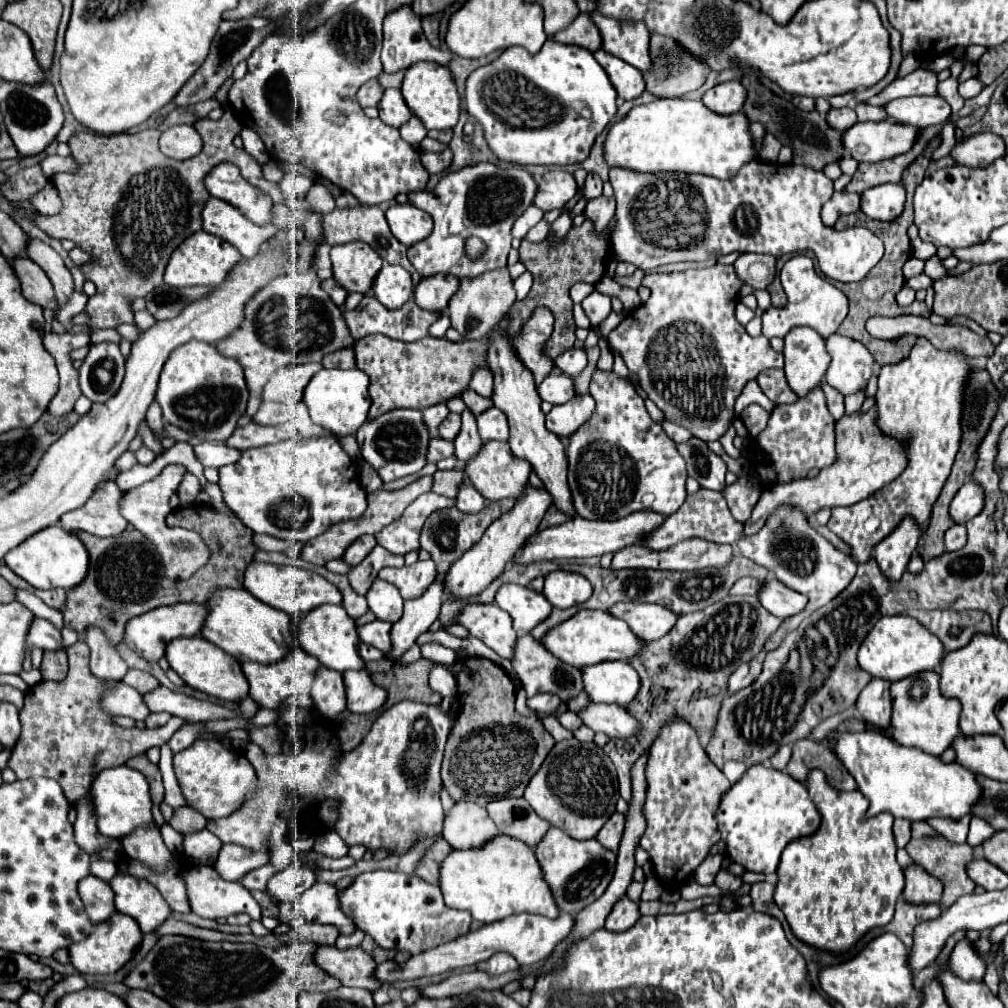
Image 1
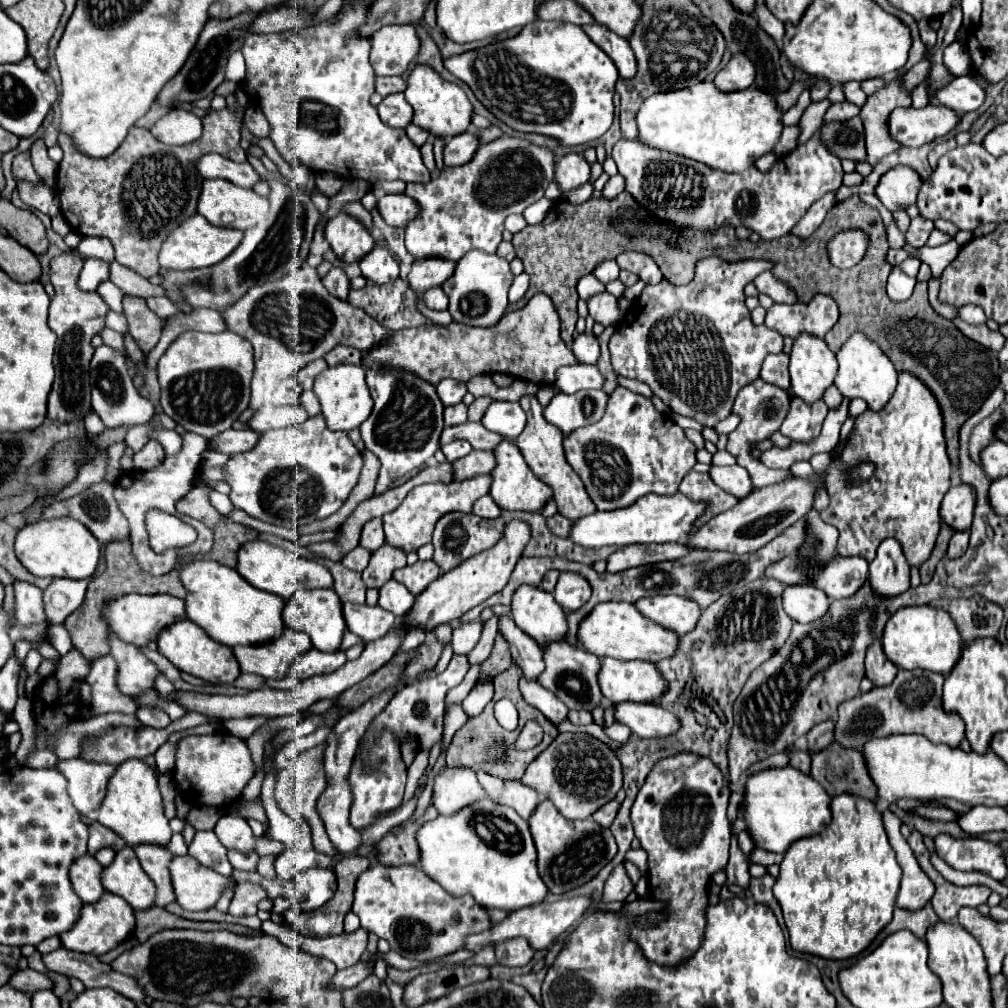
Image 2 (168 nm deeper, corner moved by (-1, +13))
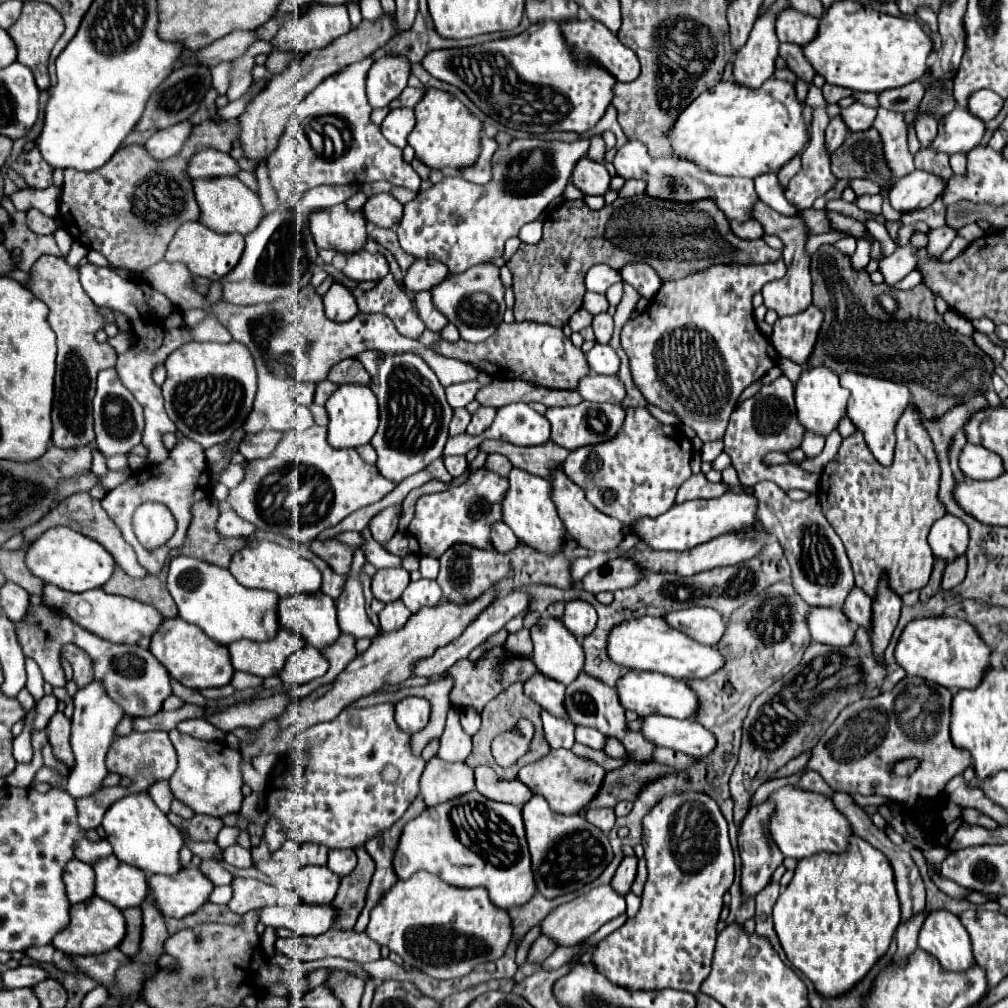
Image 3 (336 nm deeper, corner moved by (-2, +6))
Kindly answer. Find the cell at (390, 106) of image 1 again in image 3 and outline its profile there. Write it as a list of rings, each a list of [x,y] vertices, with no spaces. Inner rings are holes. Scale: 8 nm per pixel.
[[[399,107],[399,109],[391,109],[387,113],[387,117],[381,123],[381,133],[389,143],[403,149],[407,145],[407,137],[413,131],[413,127],[415,127],[413,109]]]

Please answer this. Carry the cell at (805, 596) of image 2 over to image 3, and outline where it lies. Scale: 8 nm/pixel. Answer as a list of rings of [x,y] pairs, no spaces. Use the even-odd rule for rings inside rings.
[[[811,607],[805,621],[813,641],[833,647],[845,647],[853,641],[853,627],[839,607]]]

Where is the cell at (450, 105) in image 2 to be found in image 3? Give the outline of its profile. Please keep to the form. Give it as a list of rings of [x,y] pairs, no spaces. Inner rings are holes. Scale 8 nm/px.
[[[429,89],[415,105],[415,117],[417,125],[407,141],[415,149],[415,157],[419,157],[427,167],[451,167],[459,171],[461,167],[473,165],[473,161],[479,155],[481,121],[457,97],[439,89]]]

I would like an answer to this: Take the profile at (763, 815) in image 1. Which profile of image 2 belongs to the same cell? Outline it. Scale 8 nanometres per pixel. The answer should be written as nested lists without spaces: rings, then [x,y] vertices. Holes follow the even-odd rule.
[[[792,766],[748,776],[744,796],[746,798],[742,804],[748,830],[756,840],[756,846],[768,852],[786,852],[792,842],[816,836],[832,822],[828,792],[824,792],[824,788],[812,776],[806,776]]]

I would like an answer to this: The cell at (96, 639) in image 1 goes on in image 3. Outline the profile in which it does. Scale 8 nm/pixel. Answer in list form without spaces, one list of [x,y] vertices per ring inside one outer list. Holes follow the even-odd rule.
[[[91,681],[89,685],[81,687],[75,695],[75,711],[73,711],[73,727],[71,727],[71,747],[75,755],[75,767],[69,773],[67,791],[75,799],[91,797],[103,787],[103,779],[107,777],[105,767],[105,753],[113,741],[115,727],[125,717],[123,709],[107,695],[105,687],[99,681]]]

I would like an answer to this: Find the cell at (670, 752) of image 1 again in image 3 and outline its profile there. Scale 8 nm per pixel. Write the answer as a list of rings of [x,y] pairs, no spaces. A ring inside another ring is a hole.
[[[673,791],[657,801],[643,817],[643,849],[649,869],[643,903],[635,917],[627,919],[623,927],[599,941],[591,961],[597,969],[617,985],[629,989],[663,989],[673,987],[681,991],[699,991],[699,985],[709,975],[711,957],[717,939],[717,921],[723,907],[723,895],[733,883],[733,849],[727,835],[727,821],[719,805],[703,791]]]

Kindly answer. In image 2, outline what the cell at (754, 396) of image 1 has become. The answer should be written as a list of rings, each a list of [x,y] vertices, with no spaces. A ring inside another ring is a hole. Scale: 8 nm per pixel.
[[[754,380],[752,384],[748,384],[746,388],[742,388],[736,396],[736,402],[734,402],[734,408],[732,412],[736,416],[740,416],[740,424],[734,432],[728,434],[728,444],[726,444],[726,450],[738,460],[738,466],[746,468],[750,478],[752,478],[752,484],[756,488],[762,488],[762,486],[770,486],[770,484],[778,484],[786,478],[792,476],[790,470],[772,470],[768,466],[764,466],[758,458],[752,456],[752,450],[754,450],[754,442],[762,442],[766,438],[770,438],[774,432],[780,430],[780,424],[784,422],[784,416],[788,414],[788,408],[790,408],[790,392],[784,390],[784,388],[778,388],[774,384],[768,384],[764,380]]]

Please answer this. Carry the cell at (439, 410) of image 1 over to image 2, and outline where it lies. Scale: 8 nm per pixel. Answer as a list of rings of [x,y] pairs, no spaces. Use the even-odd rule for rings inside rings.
[[[446,378],[436,386],[436,390],[438,390],[438,396],[444,402],[444,406],[452,406],[452,404],[462,402],[462,398],[466,394],[466,384],[460,380]]]

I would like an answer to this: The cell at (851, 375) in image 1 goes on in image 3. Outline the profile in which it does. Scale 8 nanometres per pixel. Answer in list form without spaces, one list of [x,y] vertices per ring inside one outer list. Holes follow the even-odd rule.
[[[845,371],[841,377],[841,387],[849,389],[849,401],[847,401],[847,415],[853,421],[857,429],[863,431],[865,441],[869,443],[871,453],[875,455],[881,465],[889,465],[893,459],[893,447],[895,447],[895,433],[893,427],[897,419],[901,417],[901,411],[905,411],[911,395],[905,383],[895,383],[889,379],[877,379],[869,375],[861,375],[855,371]]]

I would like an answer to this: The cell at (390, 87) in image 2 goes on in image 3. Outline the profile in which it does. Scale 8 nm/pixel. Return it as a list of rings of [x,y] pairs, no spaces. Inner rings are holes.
[[[405,87],[403,93],[401,93],[397,99],[393,99],[393,101],[389,103],[389,107],[391,107],[391,109],[395,109],[395,107],[415,107],[415,103],[423,97],[423,93],[425,93],[425,89]]]

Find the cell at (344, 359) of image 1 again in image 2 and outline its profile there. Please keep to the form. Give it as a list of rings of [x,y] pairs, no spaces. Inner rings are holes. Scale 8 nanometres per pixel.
[[[336,346],[332,352],[328,352],[328,356],[324,356],[324,360],[328,362],[328,366],[336,366],[336,364],[362,364],[362,352],[356,348],[348,348],[348,346]]]

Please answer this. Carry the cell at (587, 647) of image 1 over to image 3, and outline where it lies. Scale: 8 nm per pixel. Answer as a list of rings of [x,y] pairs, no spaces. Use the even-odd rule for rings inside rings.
[[[645,615],[623,621],[609,631],[607,637],[607,653],[609,659],[621,667],[637,669],[637,671],[655,671],[661,675],[669,675],[675,679],[703,679],[721,667],[723,659],[713,647],[705,647],[695,643],[685,633],[669,627],[663,619]]]

